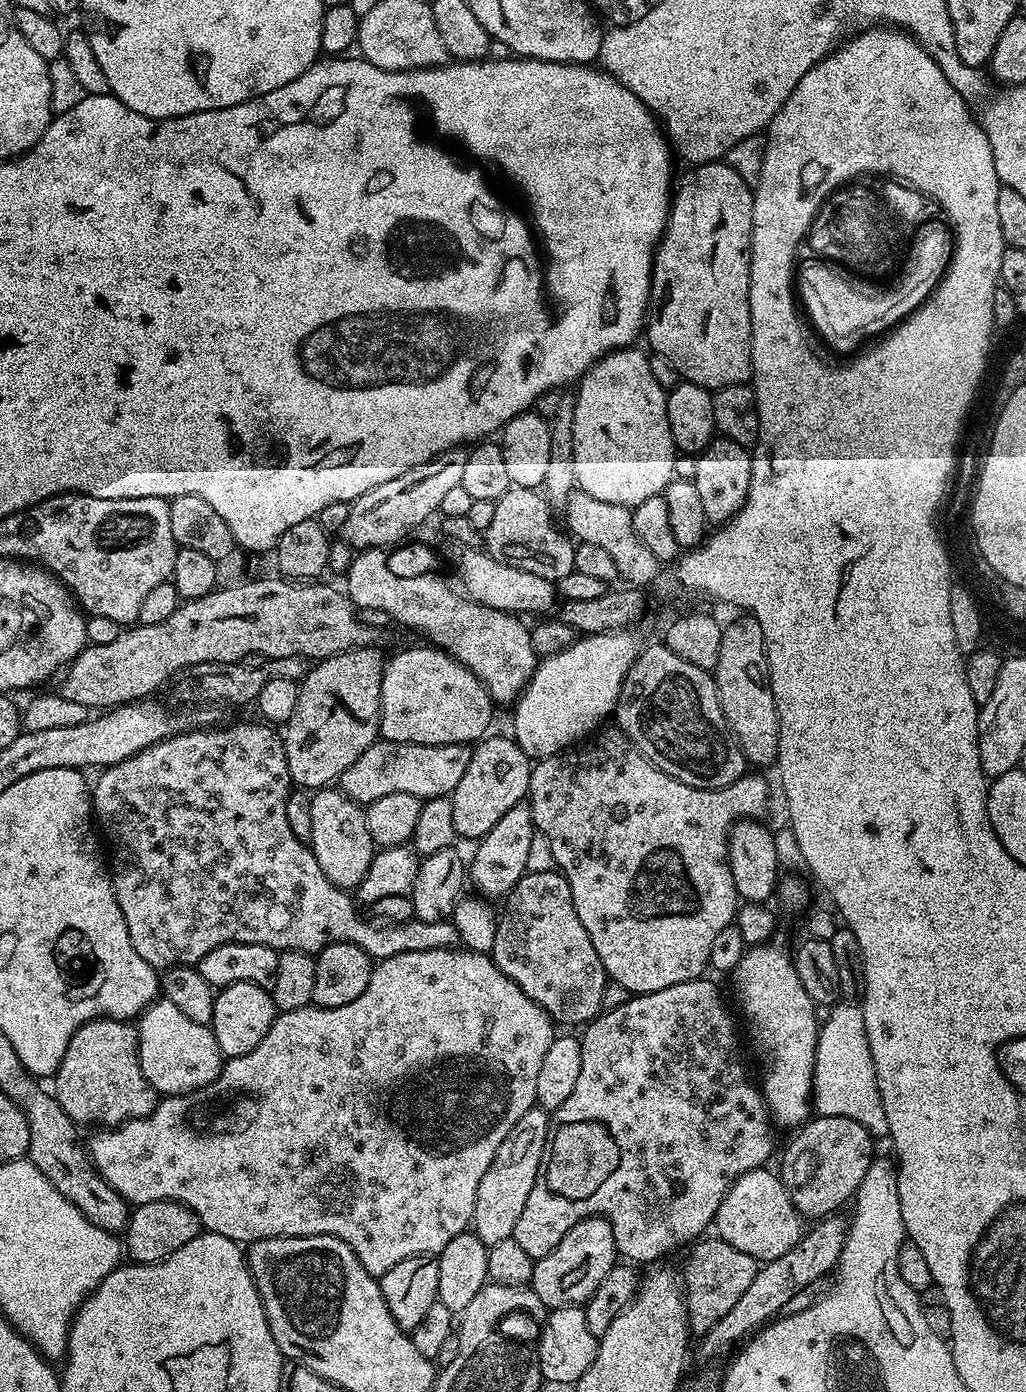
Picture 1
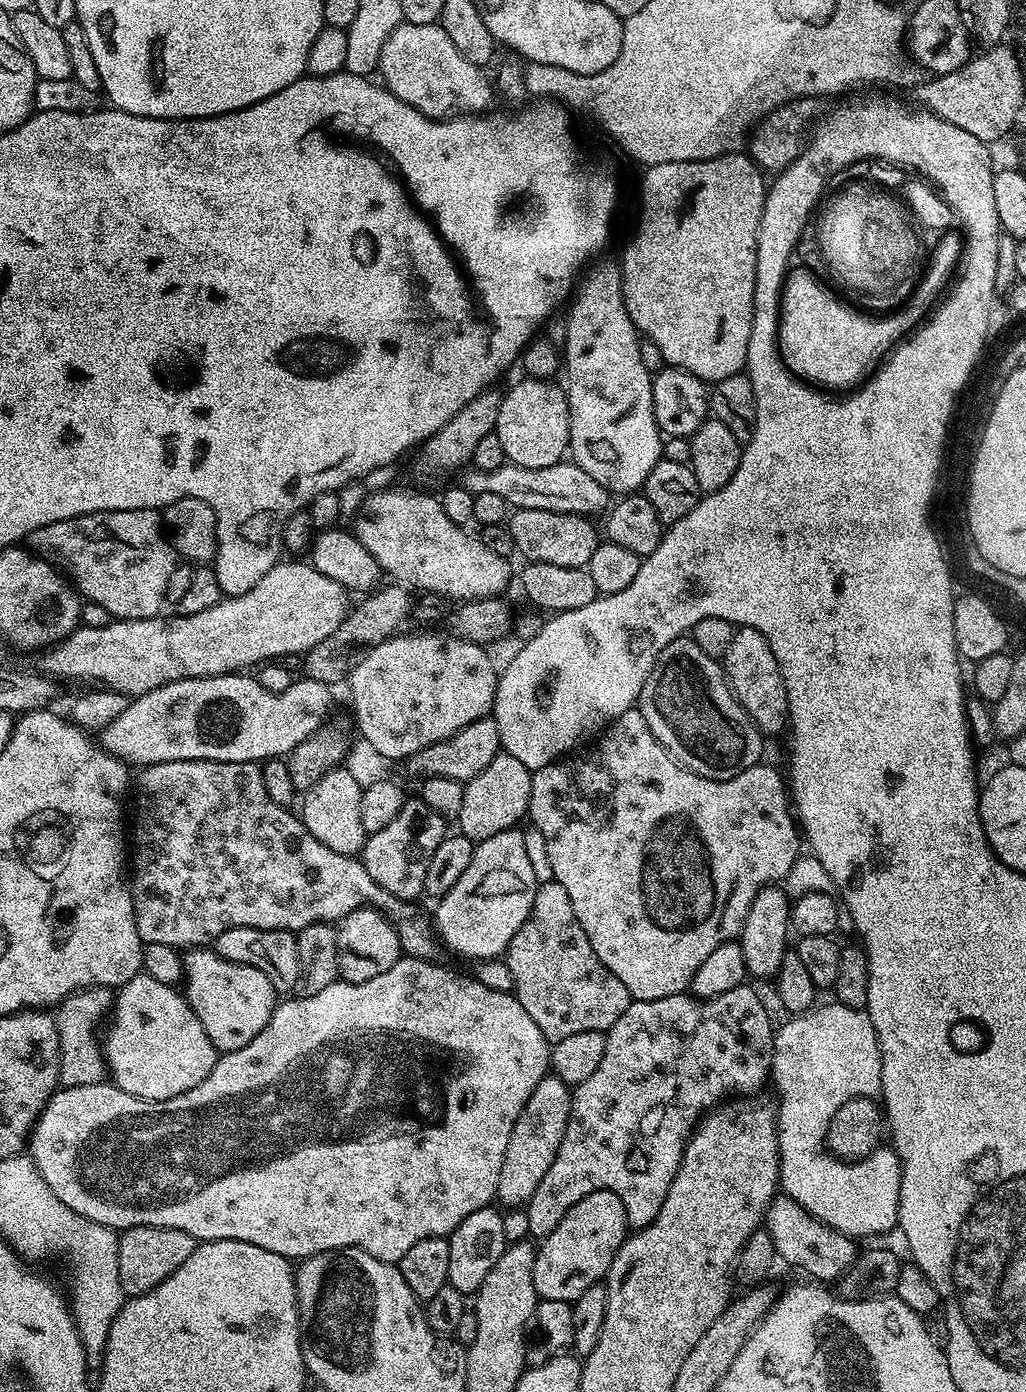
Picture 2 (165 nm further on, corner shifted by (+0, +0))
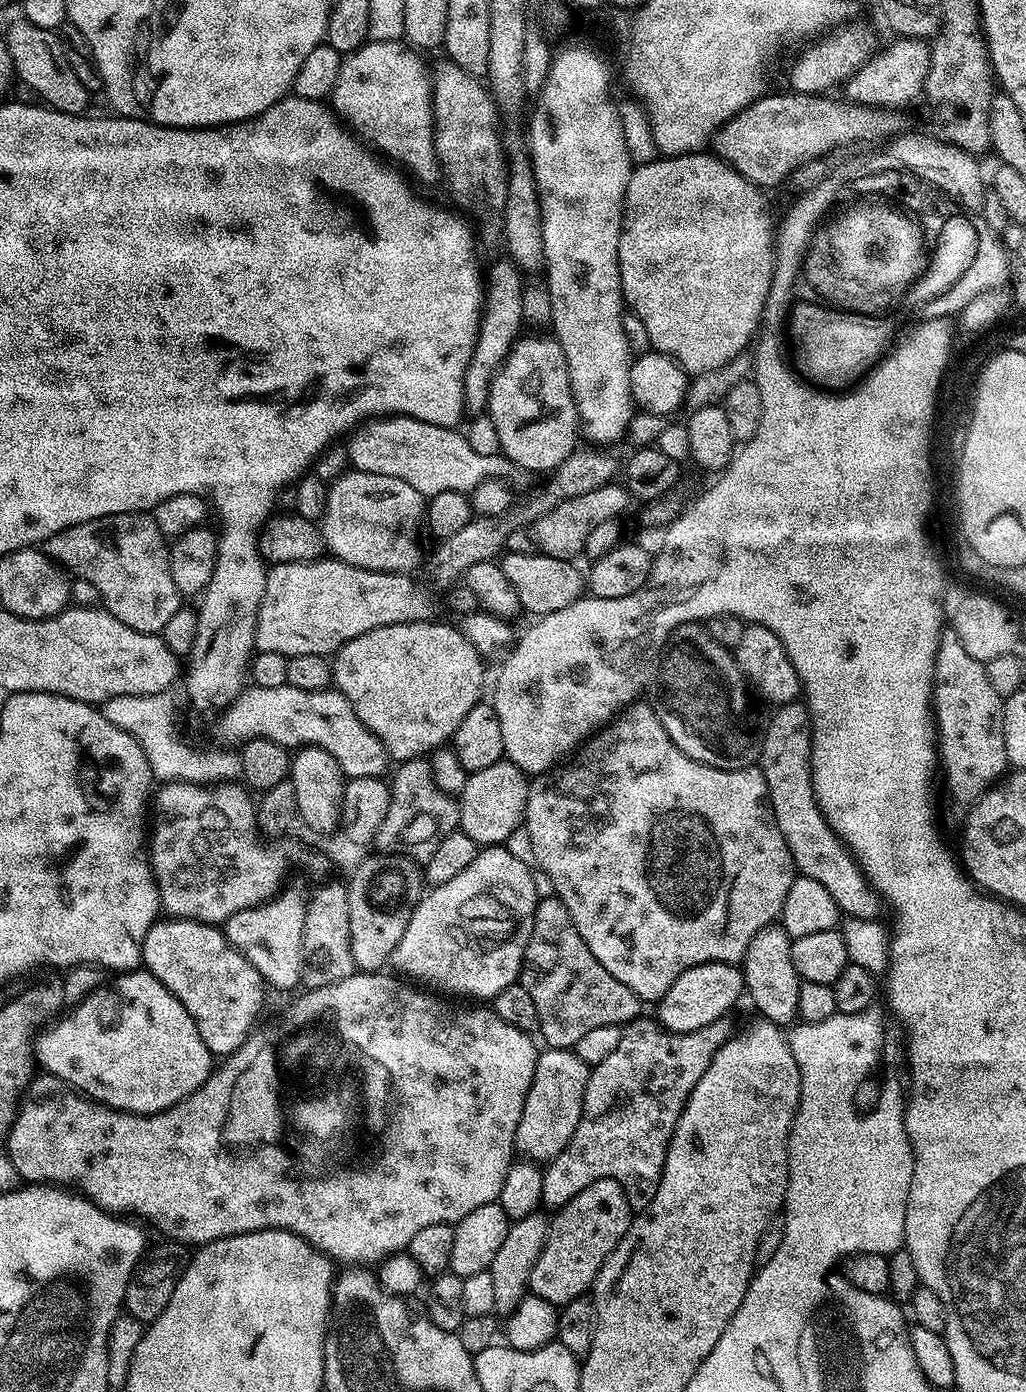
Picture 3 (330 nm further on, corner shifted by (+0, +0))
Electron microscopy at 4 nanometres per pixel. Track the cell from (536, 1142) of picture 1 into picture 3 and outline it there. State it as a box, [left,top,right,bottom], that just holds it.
[515,1048,590,1162]

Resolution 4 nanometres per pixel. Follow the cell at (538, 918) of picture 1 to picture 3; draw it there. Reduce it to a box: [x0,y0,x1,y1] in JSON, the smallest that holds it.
[519,894,642,1049]

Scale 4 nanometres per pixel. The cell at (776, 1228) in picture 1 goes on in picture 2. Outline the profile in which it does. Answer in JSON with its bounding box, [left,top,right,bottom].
[766,1194,858,1282]

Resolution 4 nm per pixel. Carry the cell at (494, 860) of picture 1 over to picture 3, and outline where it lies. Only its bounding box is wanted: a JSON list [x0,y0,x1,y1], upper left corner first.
[391,846,537,1002]

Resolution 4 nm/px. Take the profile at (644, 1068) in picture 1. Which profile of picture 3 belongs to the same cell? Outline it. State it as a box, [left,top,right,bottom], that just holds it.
[542,1018,734,1214]

